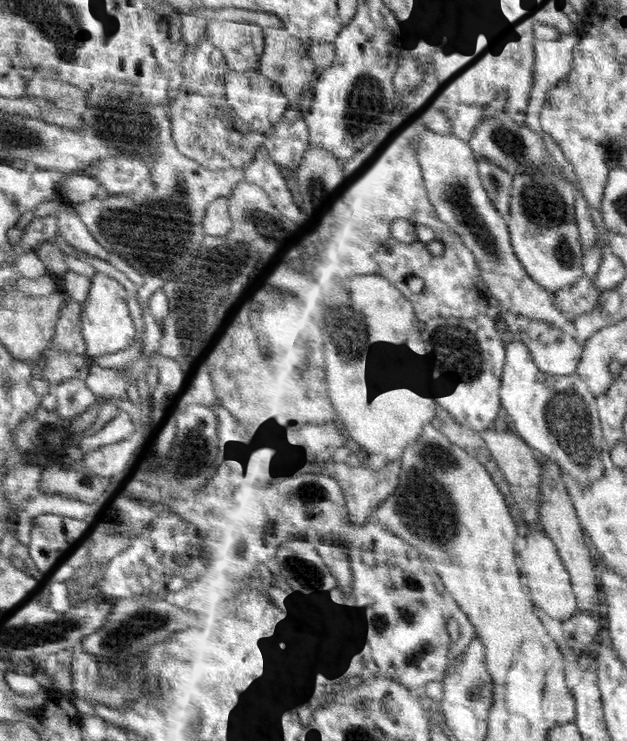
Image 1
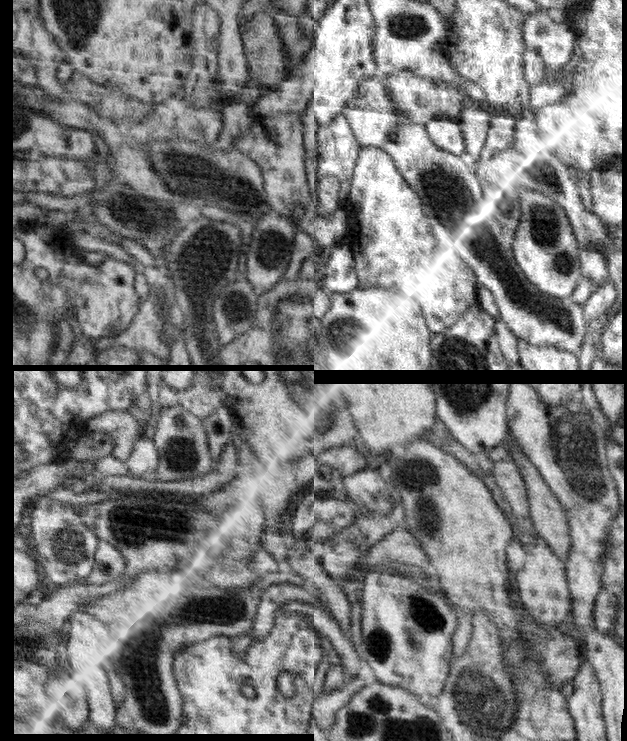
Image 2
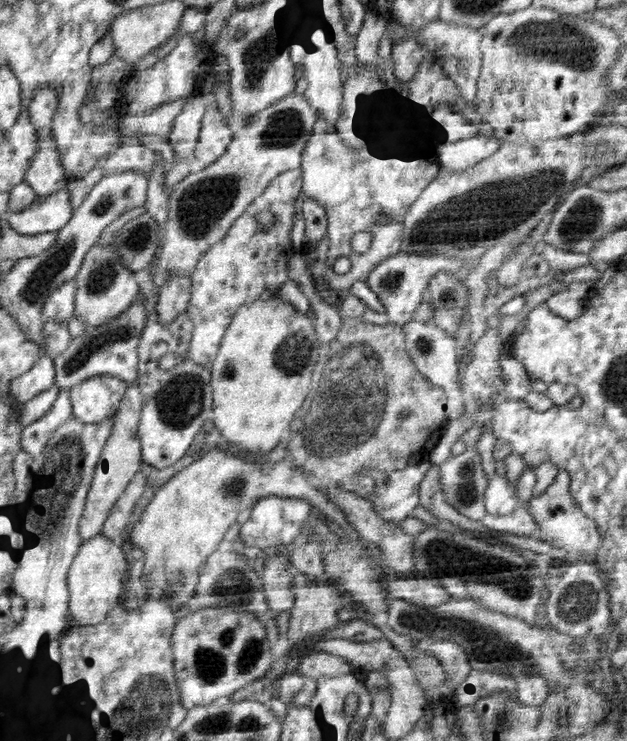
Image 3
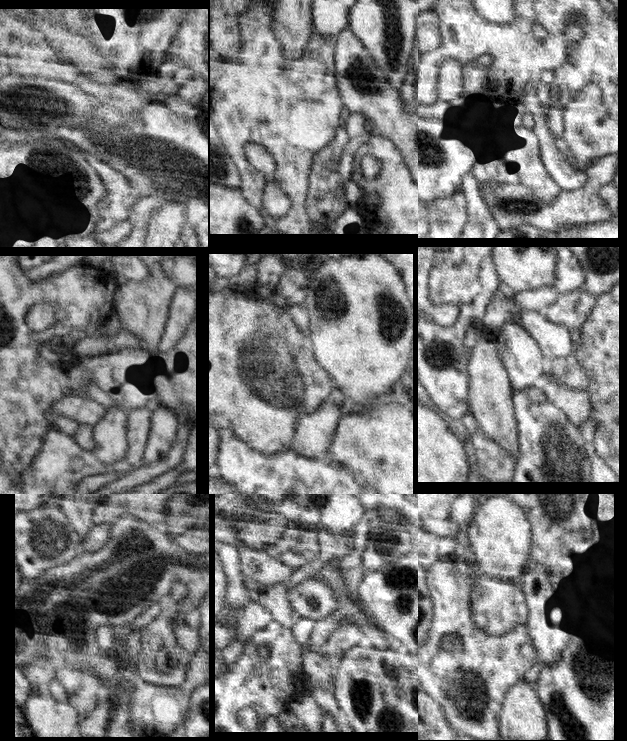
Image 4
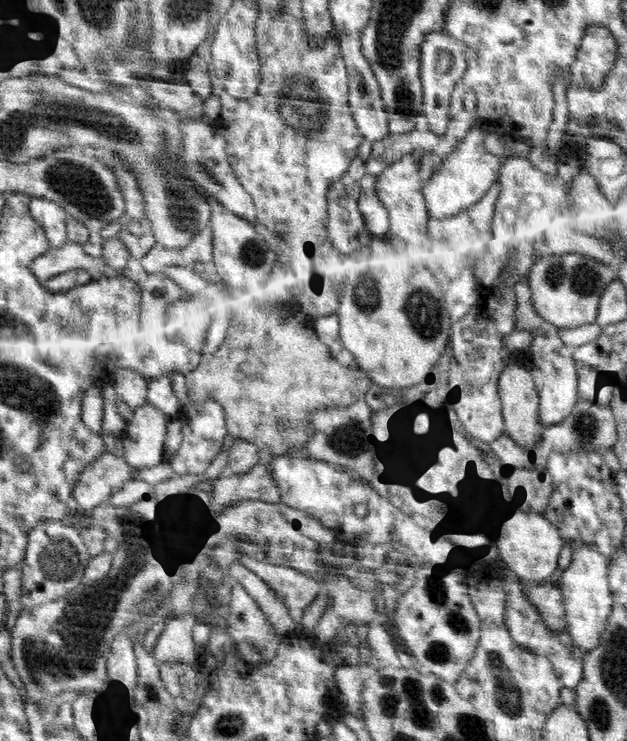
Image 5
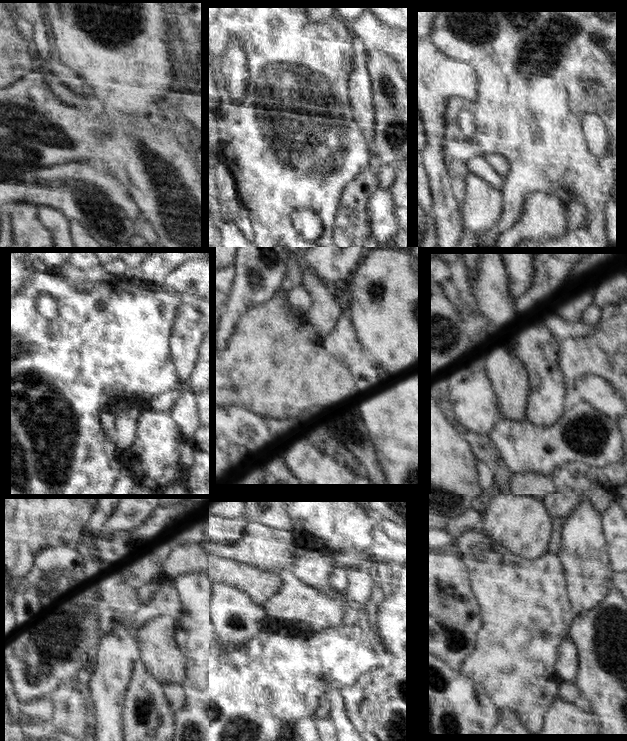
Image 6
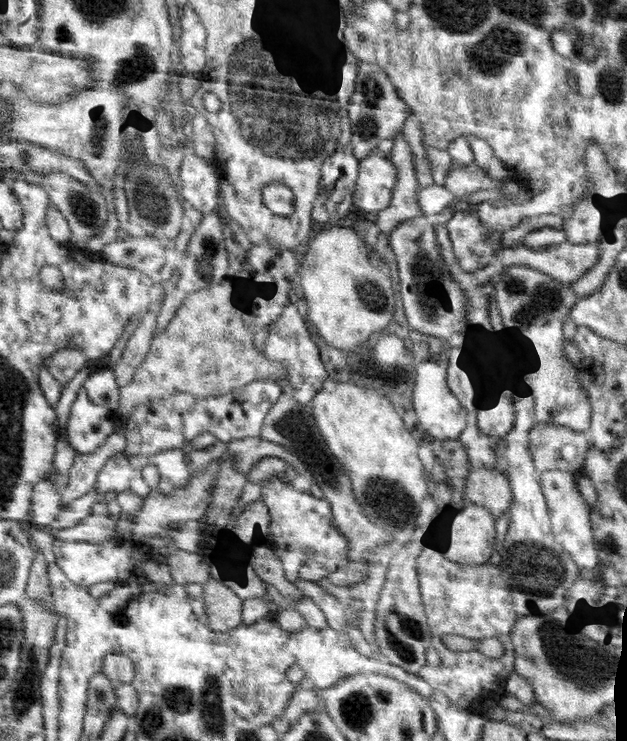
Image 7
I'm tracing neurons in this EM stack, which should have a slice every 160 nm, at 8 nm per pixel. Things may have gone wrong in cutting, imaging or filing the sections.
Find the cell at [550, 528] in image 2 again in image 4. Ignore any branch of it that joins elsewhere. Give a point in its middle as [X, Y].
[491, 394]

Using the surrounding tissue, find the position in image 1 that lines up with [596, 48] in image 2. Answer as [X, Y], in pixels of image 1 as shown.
[601, 32]

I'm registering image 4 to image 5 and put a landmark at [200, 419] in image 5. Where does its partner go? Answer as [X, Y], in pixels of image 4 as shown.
[160, 414]

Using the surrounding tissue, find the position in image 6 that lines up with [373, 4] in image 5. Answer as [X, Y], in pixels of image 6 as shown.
[372, 16]

